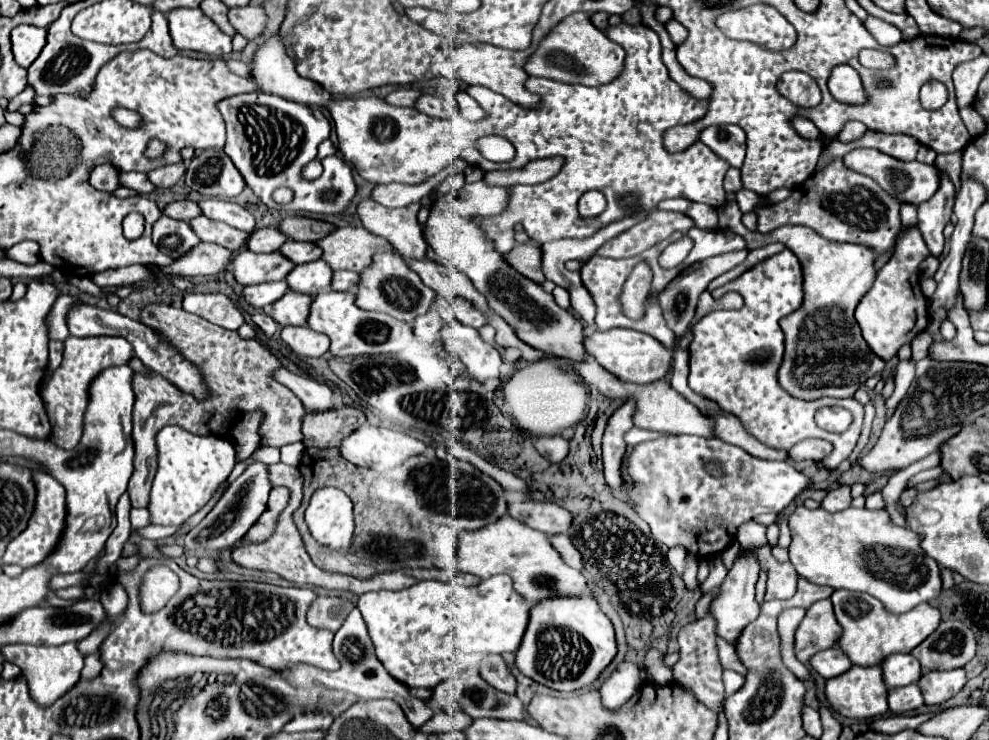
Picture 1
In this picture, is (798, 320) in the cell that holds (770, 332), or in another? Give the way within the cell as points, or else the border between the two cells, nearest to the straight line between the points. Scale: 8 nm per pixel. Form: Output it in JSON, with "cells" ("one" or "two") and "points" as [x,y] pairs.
{"cells":"two","points":[[801,266],[803,276],[802,288],[804,291],[803,302],[796,311],[780,320],[785,344],[783,362],[778,372],[778,380],[781,386]]}

